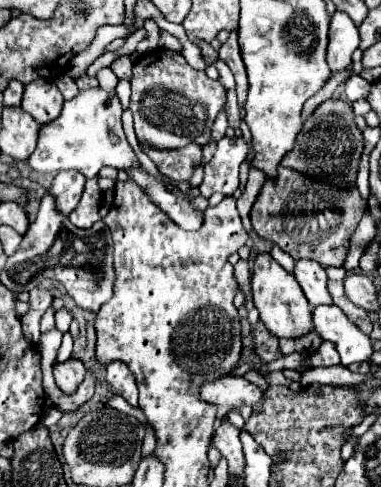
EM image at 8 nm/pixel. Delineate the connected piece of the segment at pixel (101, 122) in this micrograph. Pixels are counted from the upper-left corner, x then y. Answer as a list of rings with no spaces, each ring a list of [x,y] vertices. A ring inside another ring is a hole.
[[[90,88],[90,90],[78,92],[72,100],[64,102],[62,114],[40,128],[38,146],[30,154],[28,164],[32,170],[40,174],[72,168],[82,172],[86,178],[94,178],[102,166],[114,166],[118,170],[126,170],[138,182],[138,186],[142,186],[146,194],[150,194],[150,198],[154,198],[154,202],[158,202],[158,206],[162,206],[162,210],[166,210],[166,214],[170,214],[170,218],[176,224],[180,224],[184,230],[198,230],[202,226],[202,212],[196,212],[190,206],[190,202],[184,200],[182,196],[170,194],[164,188],[164,184],[160,184],[154,176],[150,176],[140,166],[122,130],[122,108],[120,108],[120,100],[116,92]]]

